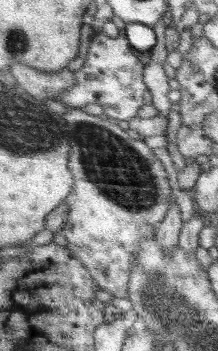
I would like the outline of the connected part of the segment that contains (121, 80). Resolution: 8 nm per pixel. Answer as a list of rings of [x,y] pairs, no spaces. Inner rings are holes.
[[[120,30],[117,38],[111,38],[103,31],[94,32],[88,56],[84,66],[78,70],[77,84],[66,93],[60,94],[57,100],[68,108],[82,108],[86,104],[100,104],[104,109],[104,117],[110,120],[130,121],[137,117],[139,109],[144,105],[152,105],[154,96],[142,80],[144,62],[132,52],[124,30]]]

